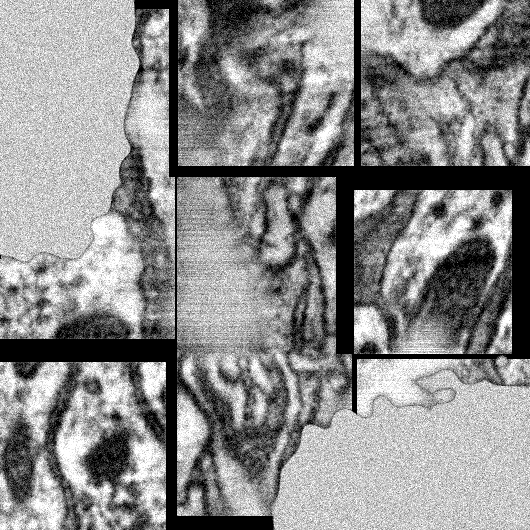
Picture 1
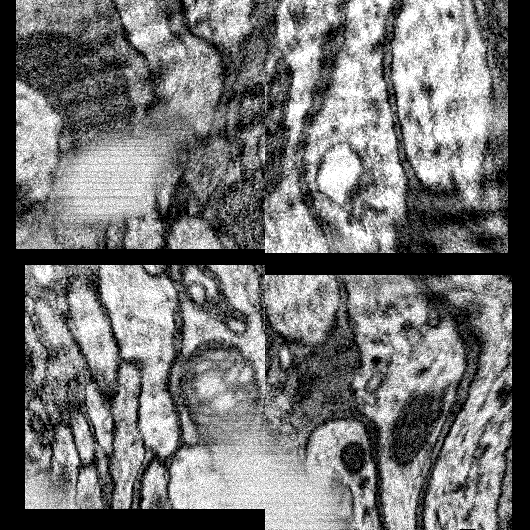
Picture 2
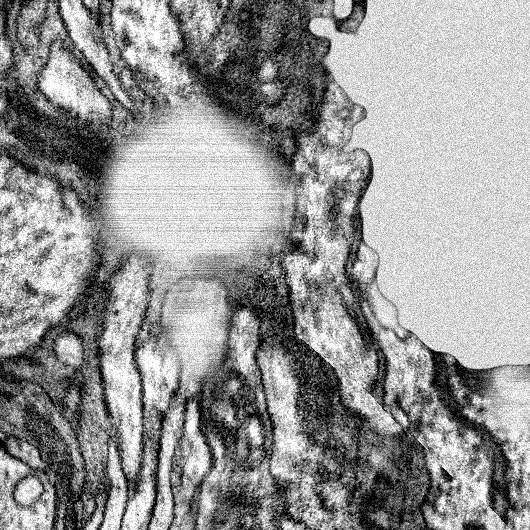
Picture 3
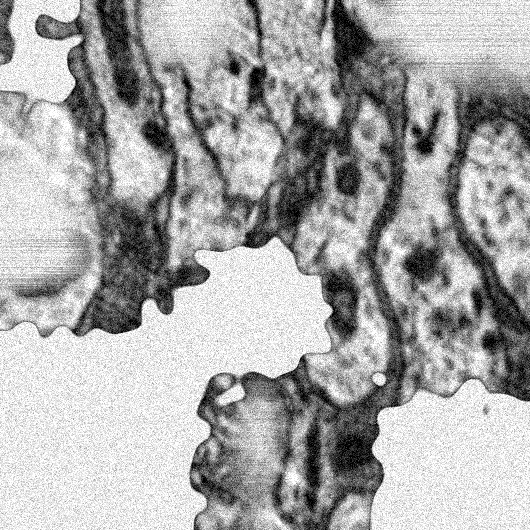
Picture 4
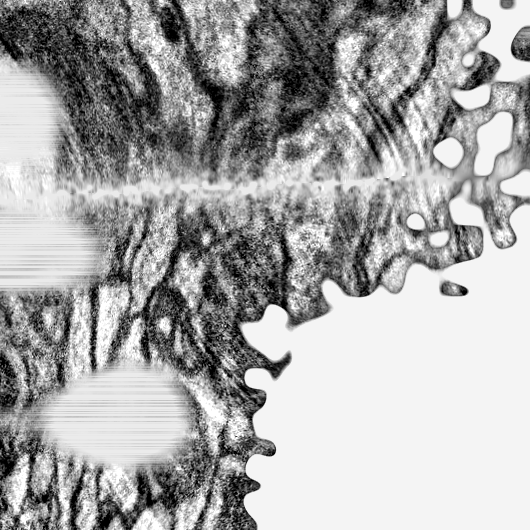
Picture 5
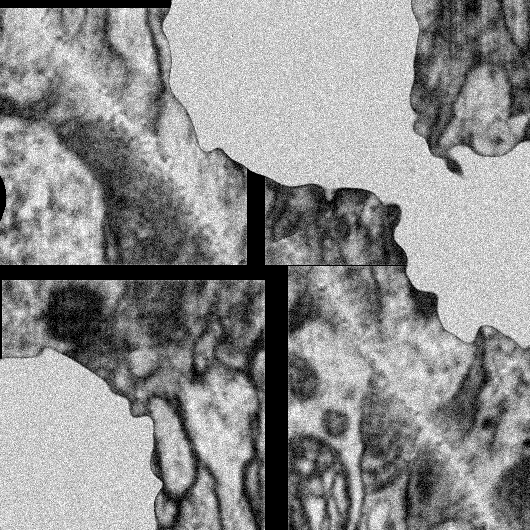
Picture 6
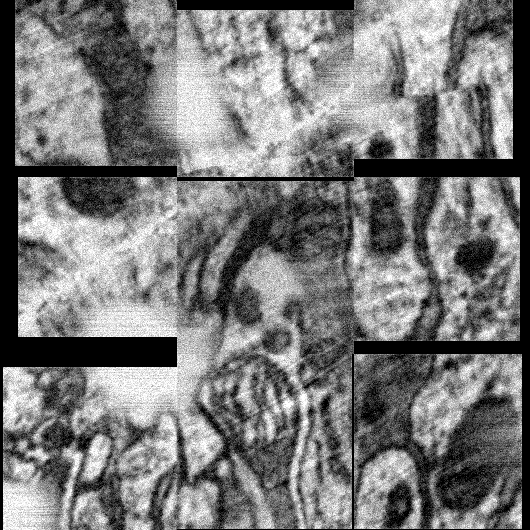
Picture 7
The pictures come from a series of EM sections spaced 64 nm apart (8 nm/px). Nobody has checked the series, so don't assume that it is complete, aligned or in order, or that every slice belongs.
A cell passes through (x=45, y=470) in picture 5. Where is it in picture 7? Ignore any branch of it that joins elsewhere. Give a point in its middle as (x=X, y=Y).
(x=100, y=443)

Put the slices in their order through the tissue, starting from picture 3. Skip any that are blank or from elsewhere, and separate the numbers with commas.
3, 5, 2, 6, 7, 1, 4

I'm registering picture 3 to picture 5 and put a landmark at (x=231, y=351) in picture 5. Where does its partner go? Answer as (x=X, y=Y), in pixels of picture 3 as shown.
(x=298, y=428)

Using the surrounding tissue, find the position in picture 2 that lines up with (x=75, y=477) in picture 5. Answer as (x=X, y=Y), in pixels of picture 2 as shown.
(x=111, y=422)

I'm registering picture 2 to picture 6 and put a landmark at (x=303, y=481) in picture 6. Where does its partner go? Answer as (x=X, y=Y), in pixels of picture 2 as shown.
(x=207, y=383)

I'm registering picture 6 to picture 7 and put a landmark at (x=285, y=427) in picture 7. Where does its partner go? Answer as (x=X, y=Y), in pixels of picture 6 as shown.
(x=339, y=522)

